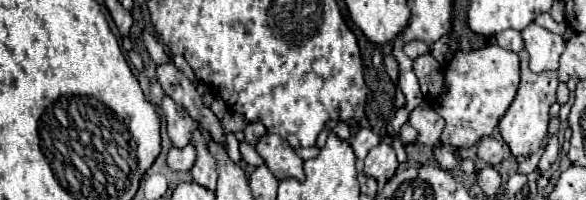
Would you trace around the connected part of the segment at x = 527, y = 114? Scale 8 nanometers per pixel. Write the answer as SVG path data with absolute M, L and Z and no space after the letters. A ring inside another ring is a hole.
M522 49L520 51L520 87L518 93L504 113L504 117L498 123L498 129L508 143L510 151L514 157L518 155L532 155L540 149L546 129L548 129L548 111L550 105L556 101L556 87L558 87L558 75L556 71L542 71L542 73L532 73L528 69L528 53Z

